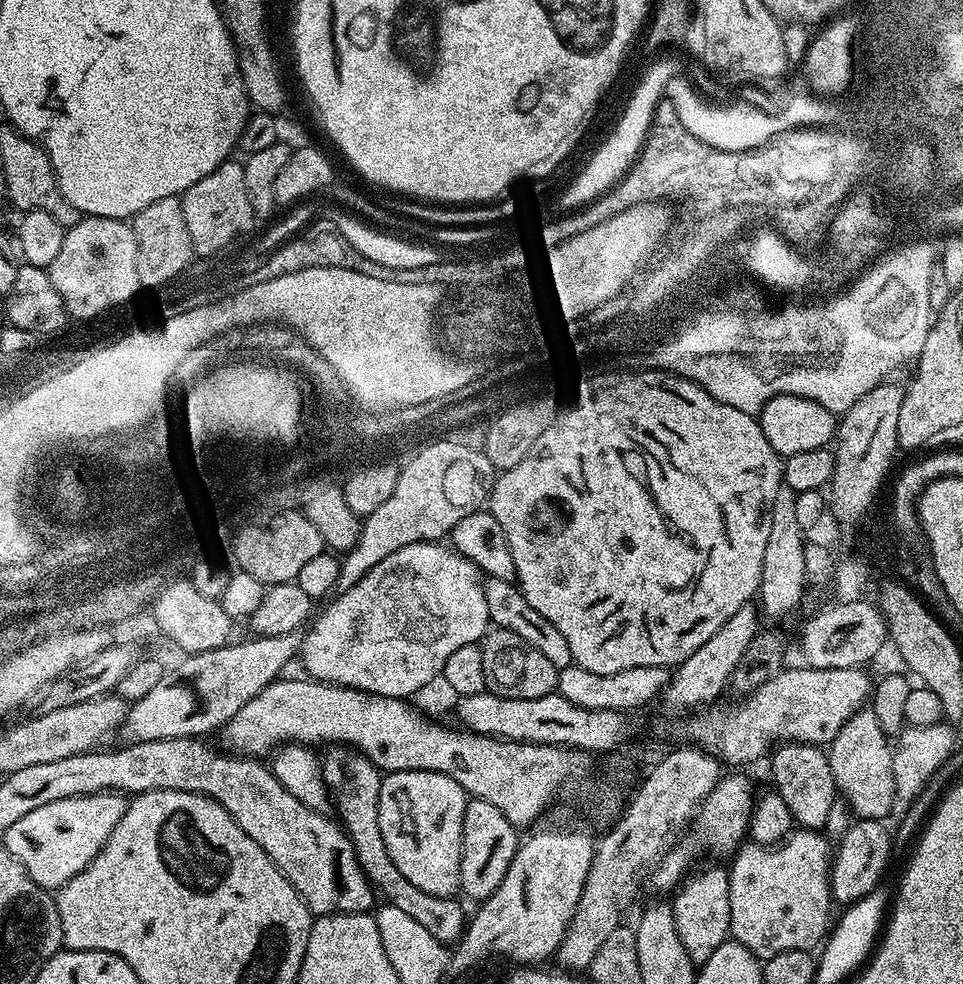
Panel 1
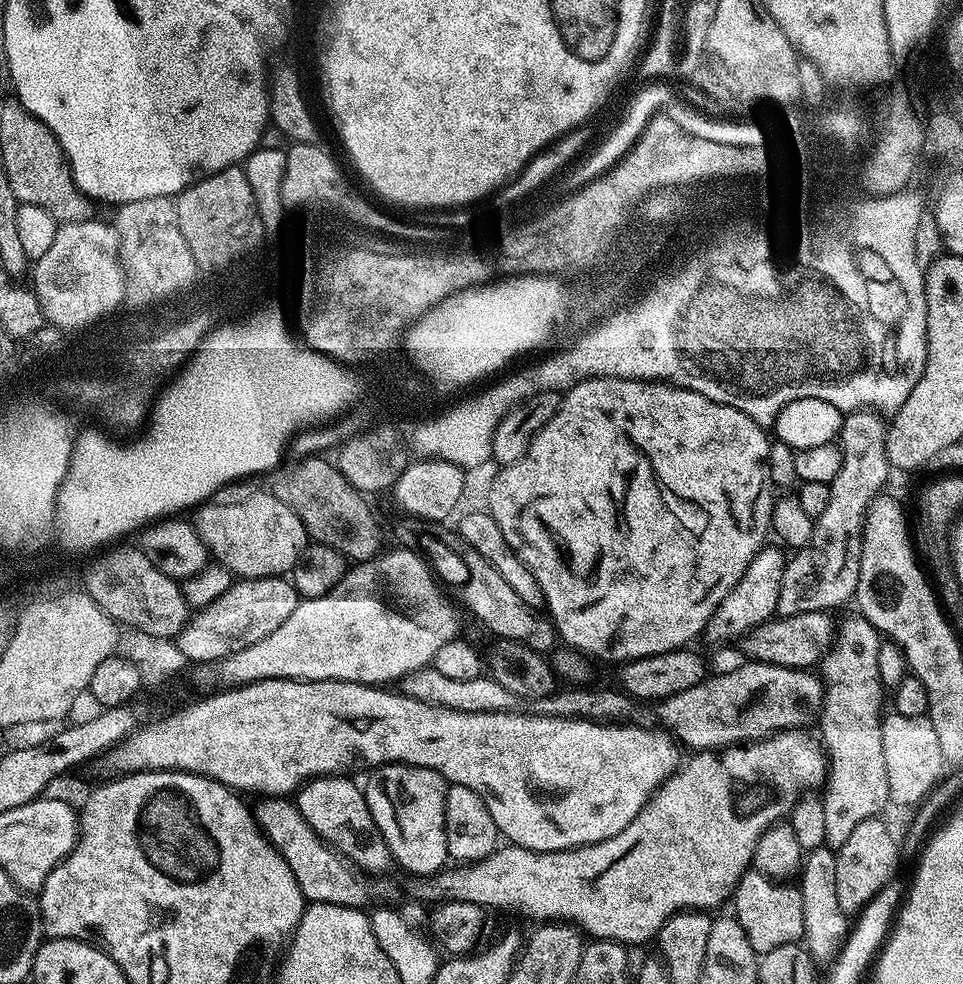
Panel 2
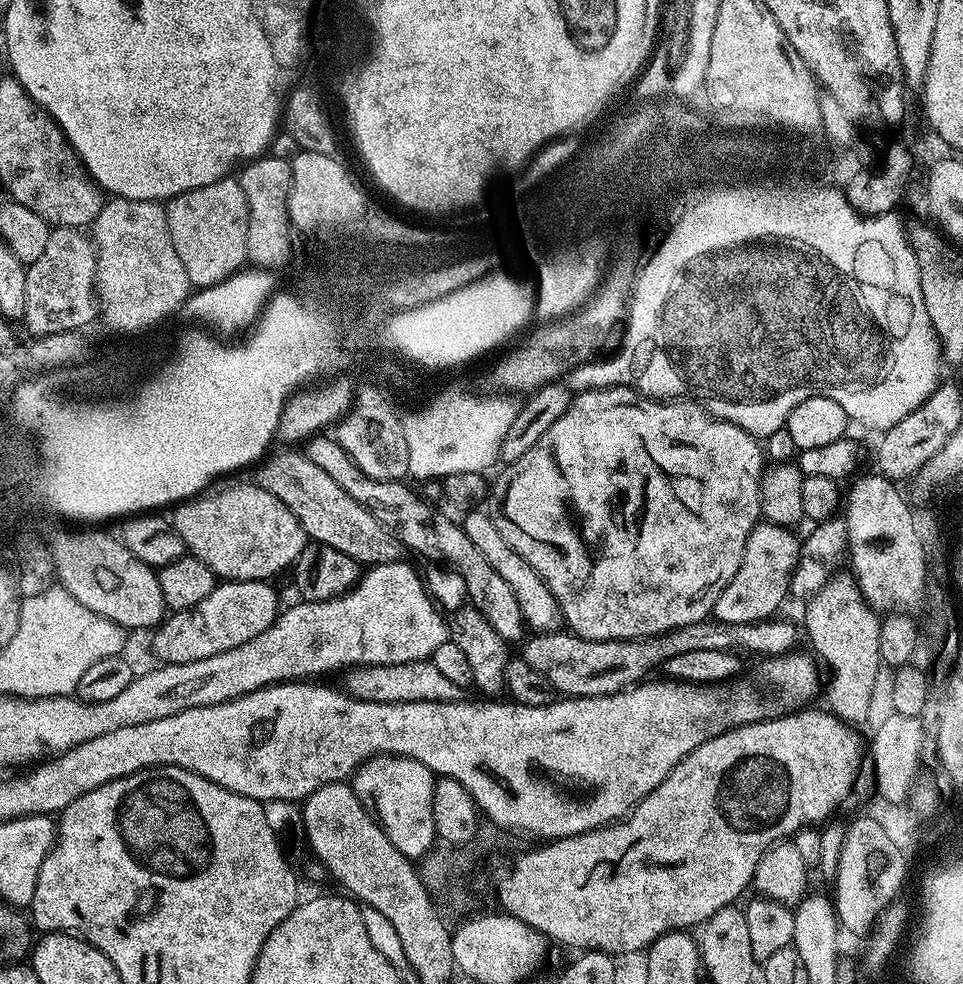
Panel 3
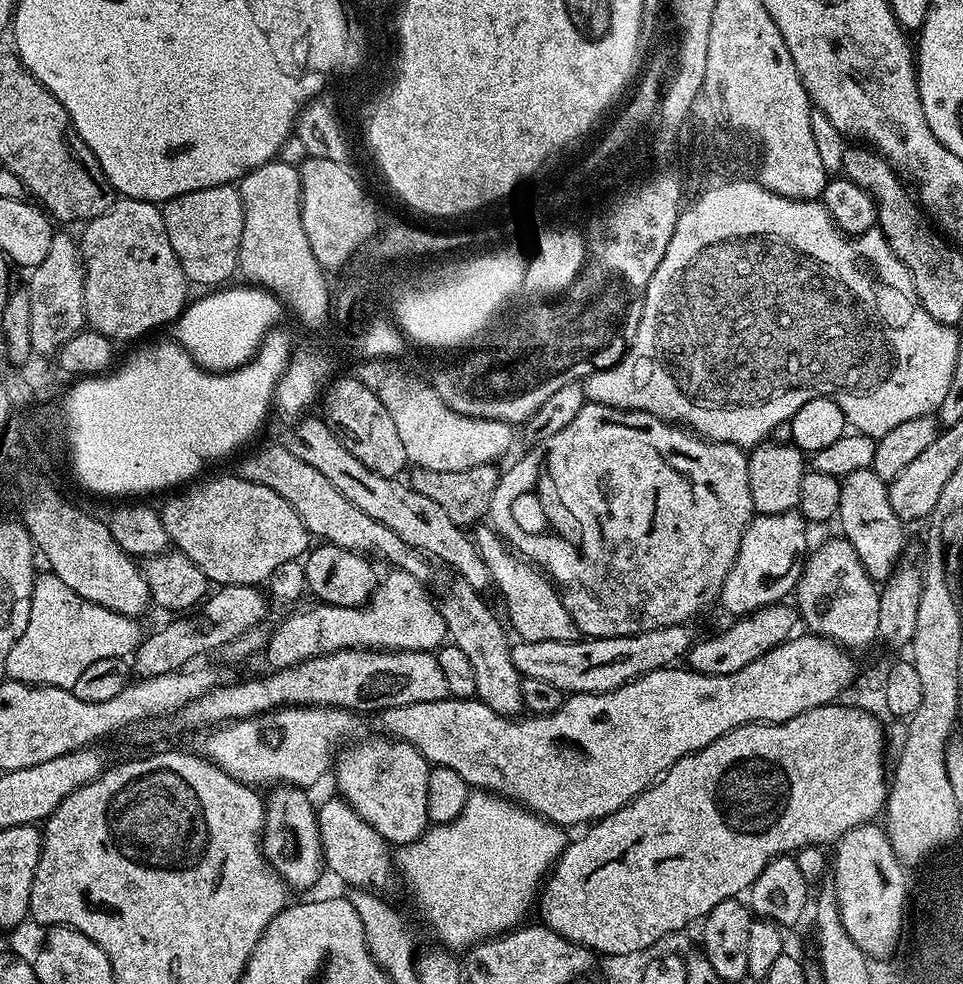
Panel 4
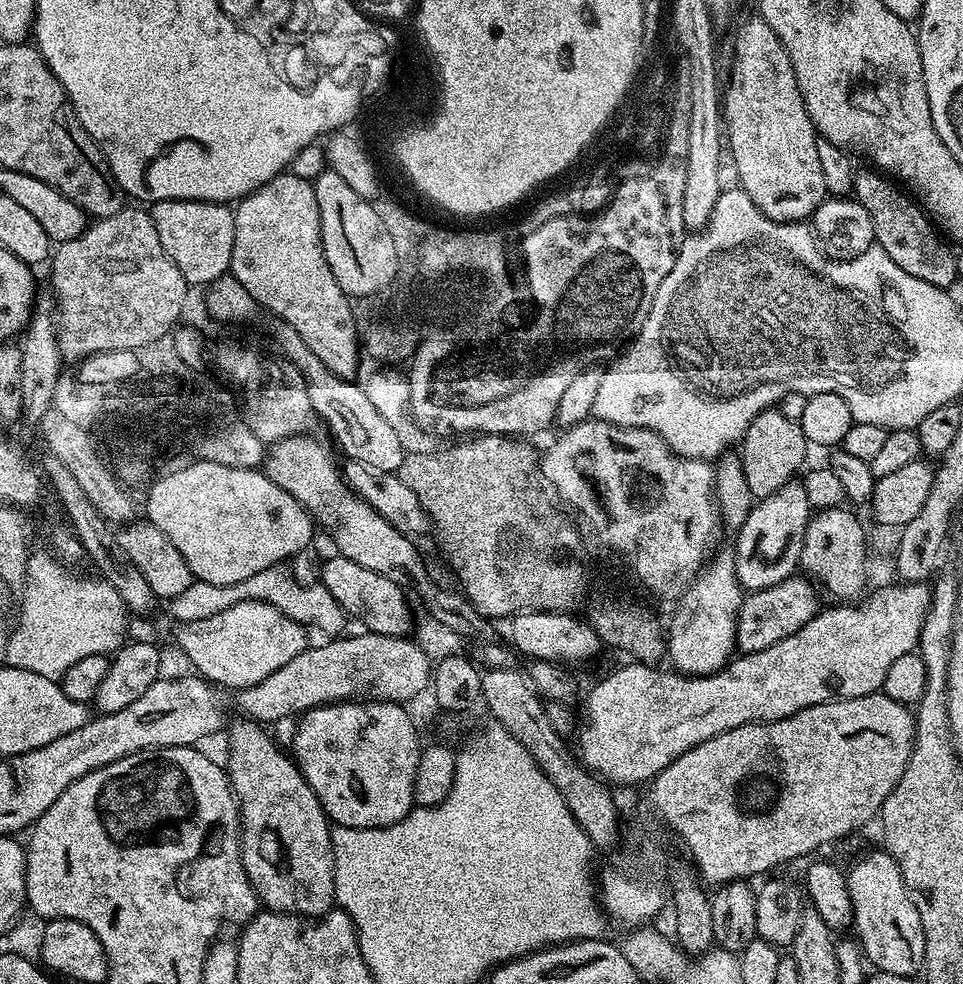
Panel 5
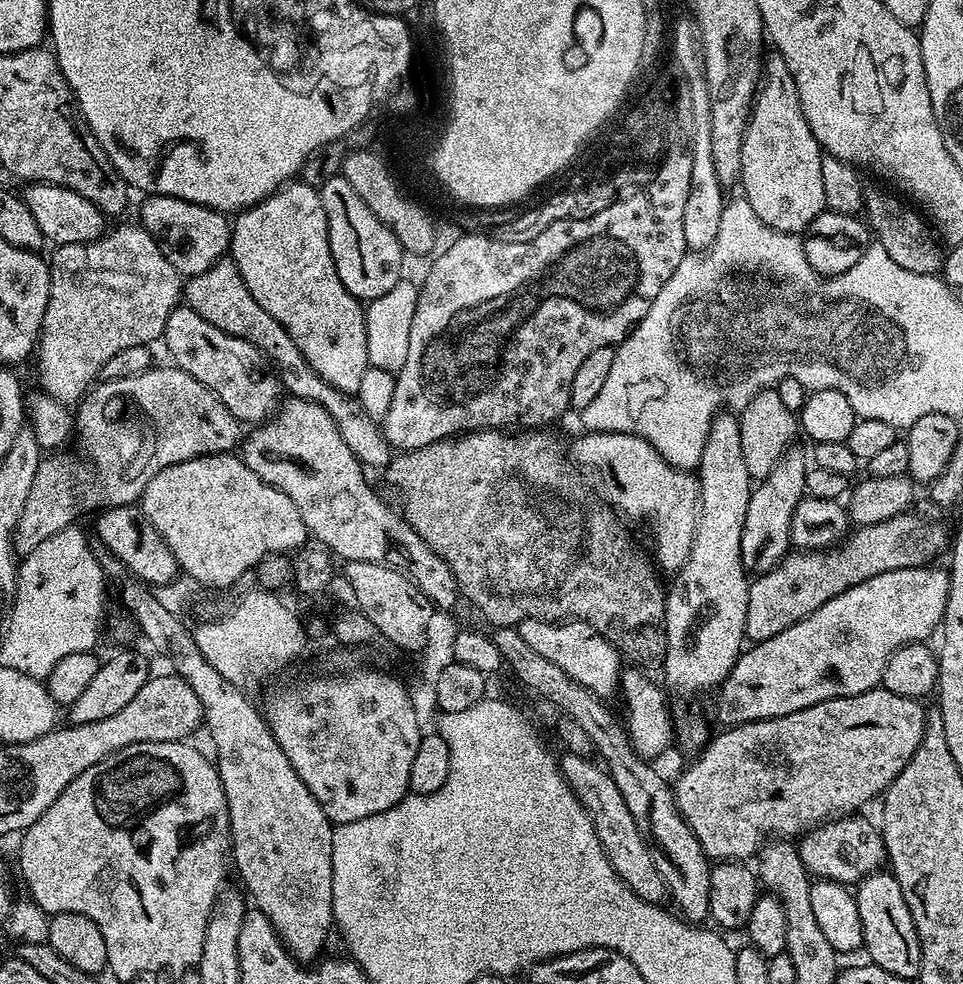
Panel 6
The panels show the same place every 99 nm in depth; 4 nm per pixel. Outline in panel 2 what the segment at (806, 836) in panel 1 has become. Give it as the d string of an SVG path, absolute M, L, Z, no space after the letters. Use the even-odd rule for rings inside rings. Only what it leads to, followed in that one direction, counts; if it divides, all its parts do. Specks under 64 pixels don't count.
M749 870L738 882L734 893L736 909L734 915L737 922L746 930L746 938L750 938L750 946L758 954L775 950L777 946L795 944L805 935L803 928L803 896L799 887L788 885L779 879L763 876L761 872Z

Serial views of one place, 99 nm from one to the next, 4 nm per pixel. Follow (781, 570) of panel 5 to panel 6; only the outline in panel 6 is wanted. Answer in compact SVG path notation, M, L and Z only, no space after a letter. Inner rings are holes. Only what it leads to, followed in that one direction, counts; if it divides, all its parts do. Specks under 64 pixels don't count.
M799 446L787 448L778 466L774 466L768 477L753 487L750 506L746 506L746 526L742 526L742 562L745 572L769 572L788 555L792 543L790 518L794 518L798 502L806 495L806 474L809 467L806 452Z

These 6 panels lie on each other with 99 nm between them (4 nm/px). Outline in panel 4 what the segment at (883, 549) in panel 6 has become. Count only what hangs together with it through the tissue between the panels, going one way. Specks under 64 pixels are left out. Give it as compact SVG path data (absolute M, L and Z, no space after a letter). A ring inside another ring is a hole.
M781 602L759 608L748 616L739 617L733 623L736 624L733 628L728 628L725 632L710 637L709 640L697 639L688 650L687 667L693 672L717 676L718 674L735 674L737 670L742 670L742 666L750 666L754 658L762 658L762 654L774 650L797 631L798 612L791 603L789 604Z

